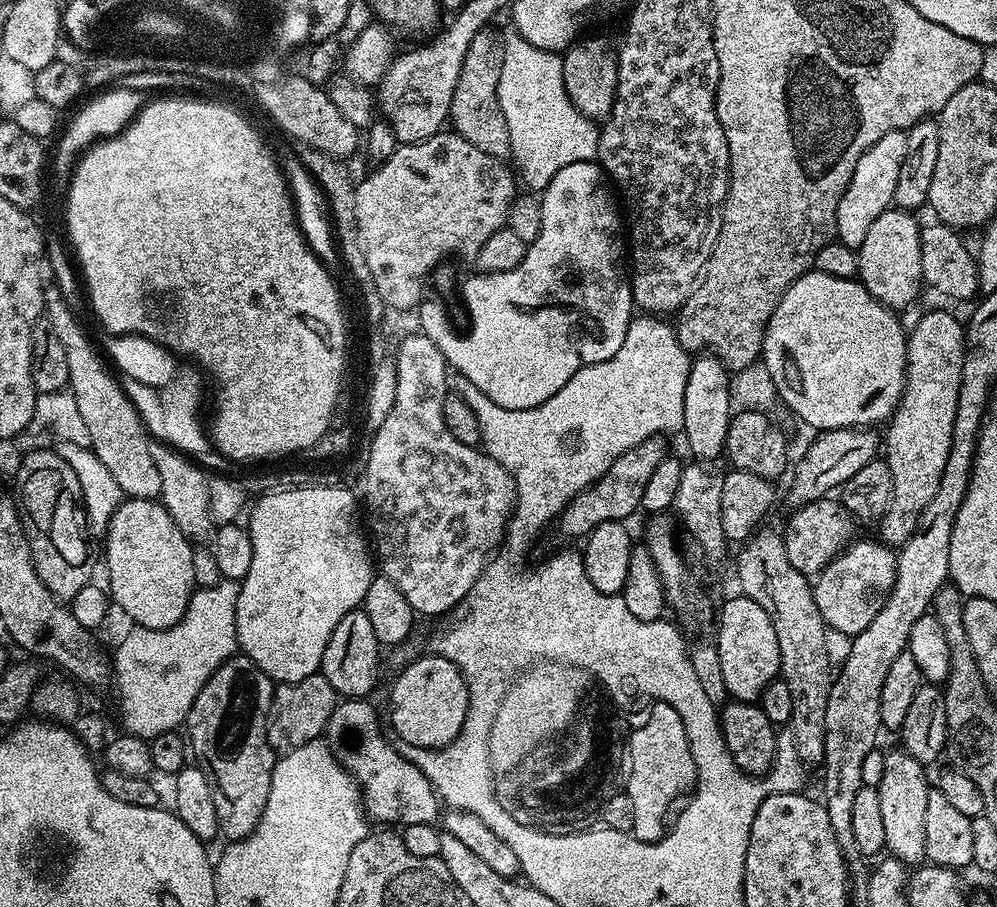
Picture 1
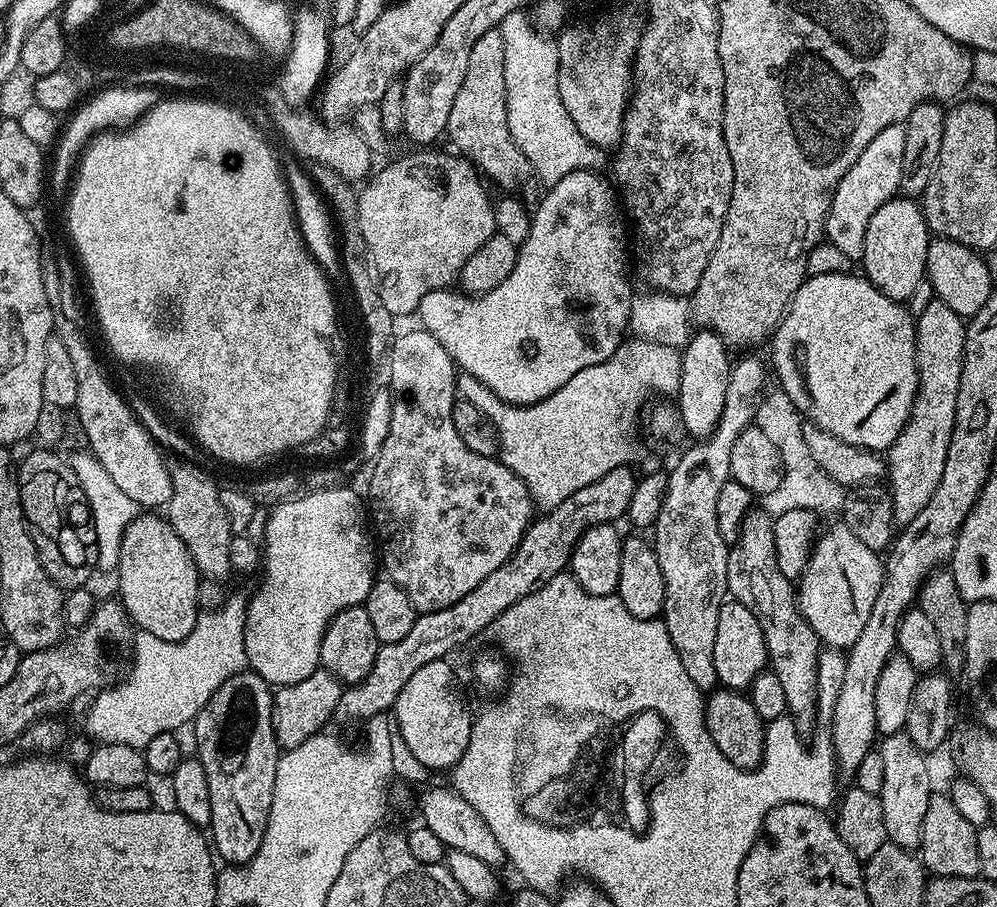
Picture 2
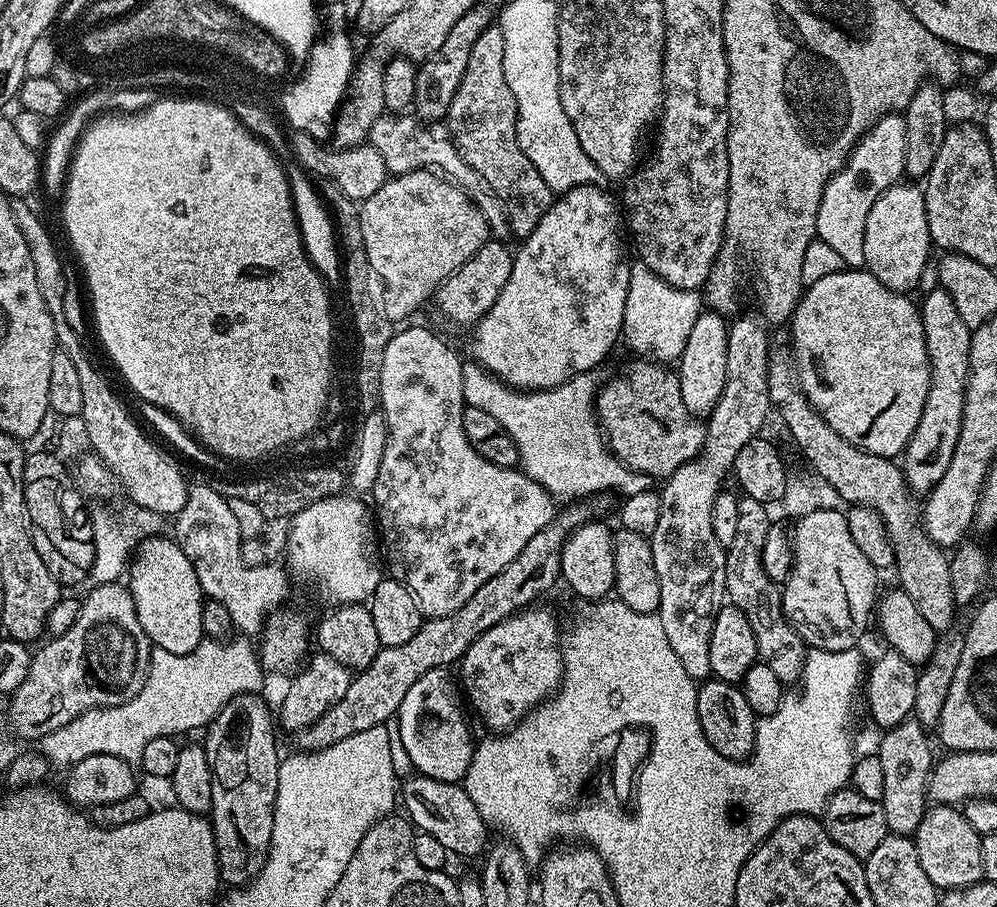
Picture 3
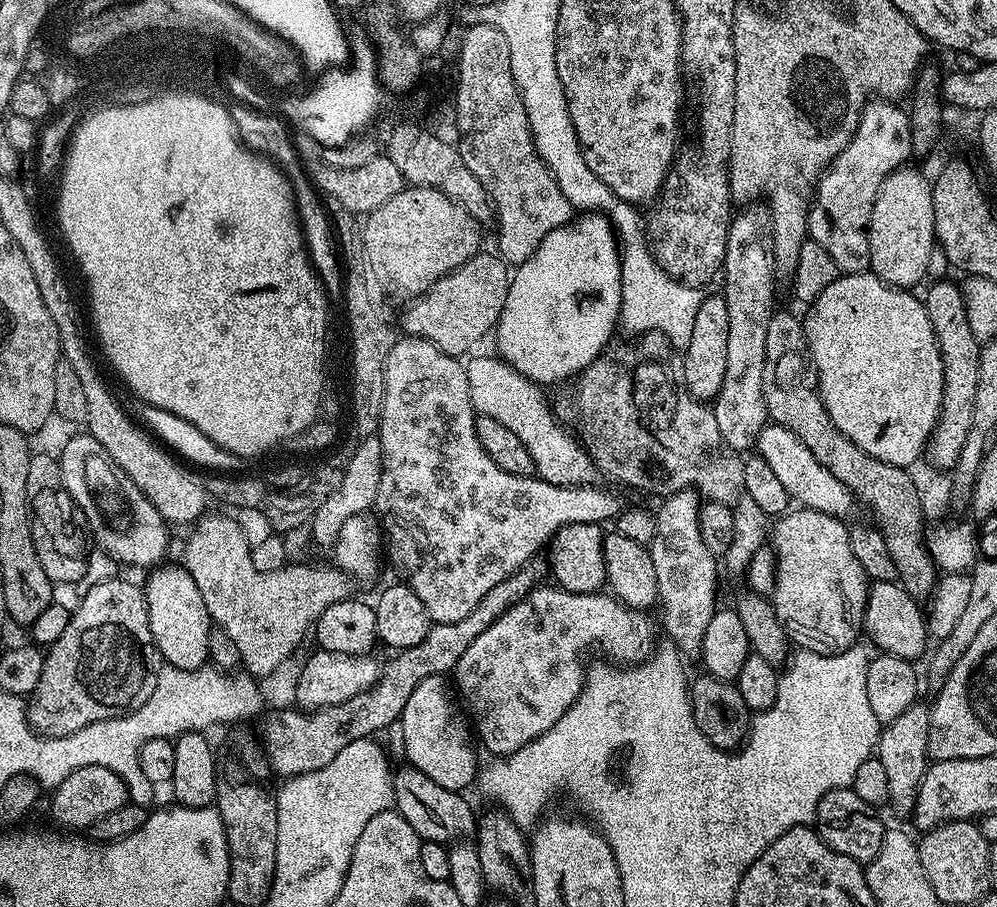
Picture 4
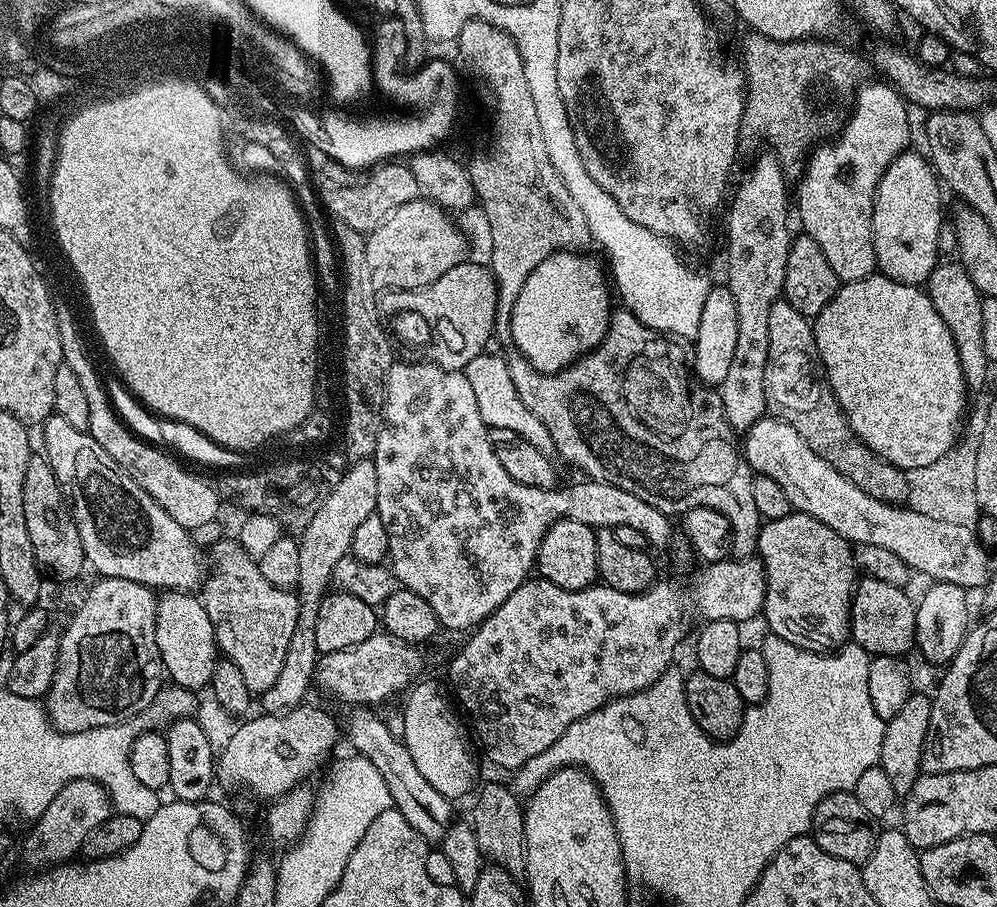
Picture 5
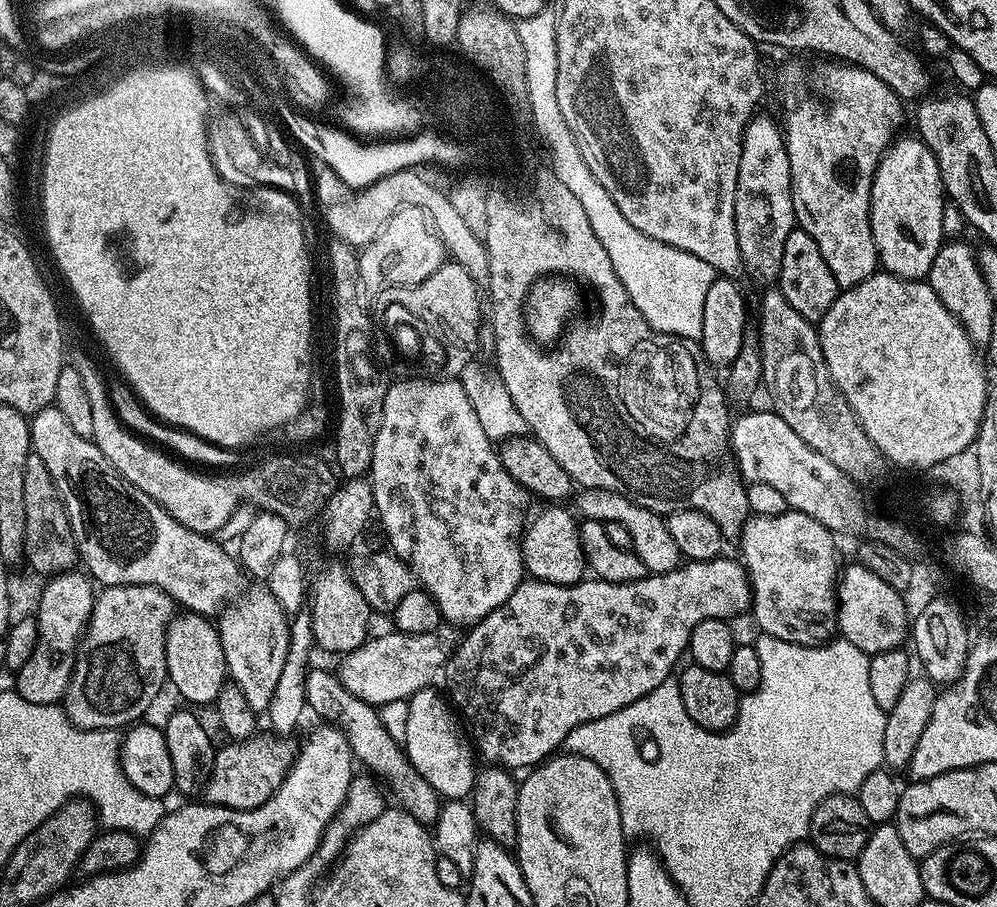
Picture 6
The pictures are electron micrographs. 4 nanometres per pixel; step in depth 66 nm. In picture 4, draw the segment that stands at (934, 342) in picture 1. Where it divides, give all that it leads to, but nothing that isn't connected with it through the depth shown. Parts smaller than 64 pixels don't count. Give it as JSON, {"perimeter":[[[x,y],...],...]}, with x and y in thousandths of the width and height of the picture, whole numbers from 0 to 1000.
{"perimeter":[[[943,309],[931,318],[931,323],[926,323],[927,341],[933,346],[933,359],[937,359],[939,376],[945,390],[947,400],[947,438],[943,449],[943,459],[939,463],[939,472],[931,482],[931,490],[927,493],[926,506],[934,515],[944,518],[953,518],[961,509],[961,501],[965,501],[965,492],[969,492],[969,479],[975,473],[975,461],[977,459],[977,443],[979,431],[983,420],[983,386],[984,376],[977,373],[977,364],[973,364],[973,355],[969,348],[969,333],[967,332],[967,320],[962,312],[954,313],[951,309]]]}

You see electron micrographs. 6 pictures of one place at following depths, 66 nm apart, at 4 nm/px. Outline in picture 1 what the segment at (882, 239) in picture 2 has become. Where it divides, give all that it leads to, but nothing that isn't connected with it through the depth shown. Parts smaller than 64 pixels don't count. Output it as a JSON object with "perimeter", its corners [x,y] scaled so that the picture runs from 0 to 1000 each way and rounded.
{"perimeter":[[[893,228],[885,236],[865,266],[859,283],[861,308],[867,319],[890,340],[905,341],[916,334],[925,319],[925,278],[923,276],[923,247],[914,234]]]}

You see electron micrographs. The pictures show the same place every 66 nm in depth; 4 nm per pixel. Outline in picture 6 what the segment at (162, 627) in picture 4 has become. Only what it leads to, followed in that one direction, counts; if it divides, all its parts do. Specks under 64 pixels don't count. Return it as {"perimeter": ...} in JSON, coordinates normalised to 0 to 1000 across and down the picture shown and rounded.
{"perimeter":[[[197,675],[174,678],[166,699],[166,734],[168,753],[177,757],[183,771],[193,776],[212,777],[216,774],[230,749],[218,689],[210,680],[200,679]]]}

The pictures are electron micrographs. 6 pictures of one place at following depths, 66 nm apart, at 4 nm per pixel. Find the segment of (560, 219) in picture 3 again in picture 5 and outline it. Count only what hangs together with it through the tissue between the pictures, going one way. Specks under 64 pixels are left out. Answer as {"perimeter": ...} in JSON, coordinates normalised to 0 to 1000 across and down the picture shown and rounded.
{"perimeter":[[[567,276],[549,282],[524,311],[520,333],[516,333],[512,364],[517,387],[547,412],[562,410],[579,395],[606,376],[610,352],[616,343],[615,323],[608,295],[582,276]]]}

